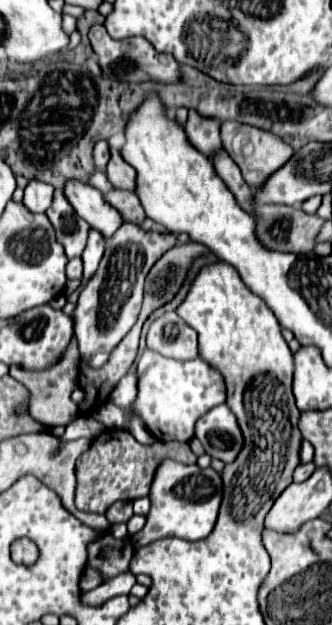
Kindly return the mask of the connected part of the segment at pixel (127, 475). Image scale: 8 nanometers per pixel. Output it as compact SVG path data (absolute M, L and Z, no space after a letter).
M109 429L101 433L91 443L91 449L85 451L76 462L76 507L81 511L105 513L115 501L133 501L137 497L149 495L155 471L165 459L175 459L179 463L197 461L189 443L155 441L151 445L141 445L139 441L135 441L131 433L121 431L121 429L113 429L113 431Z

